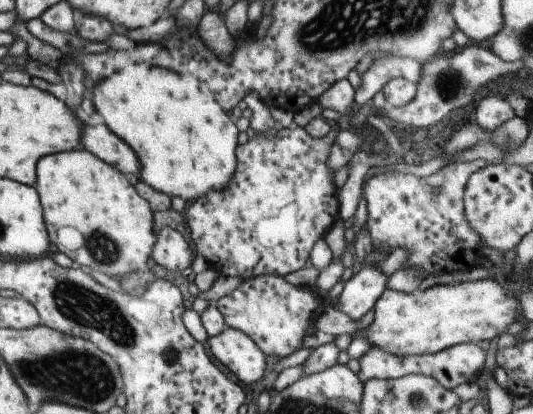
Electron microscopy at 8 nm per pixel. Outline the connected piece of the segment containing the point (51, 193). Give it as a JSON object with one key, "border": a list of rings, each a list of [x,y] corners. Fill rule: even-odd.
{"border":[[[73,150],[73,152],[59,152],[51,156],[43,156],[37,160],[35,168],[35,190],[40,200],[45,228],[52,251],[65,254],[69,260],[89,268],[91,272],[101,272],[105,276],[119,279],[117,276],[144,270],[147,260],[151,259],[151,251],[156,234],[153,232],[153,214],[147,206],[147,202],[137,196],[133,186],[127,182],[123,174],[119,174],[115,168],[105,166],[101,160],[97,160],[93,154],[85,150]]]}

